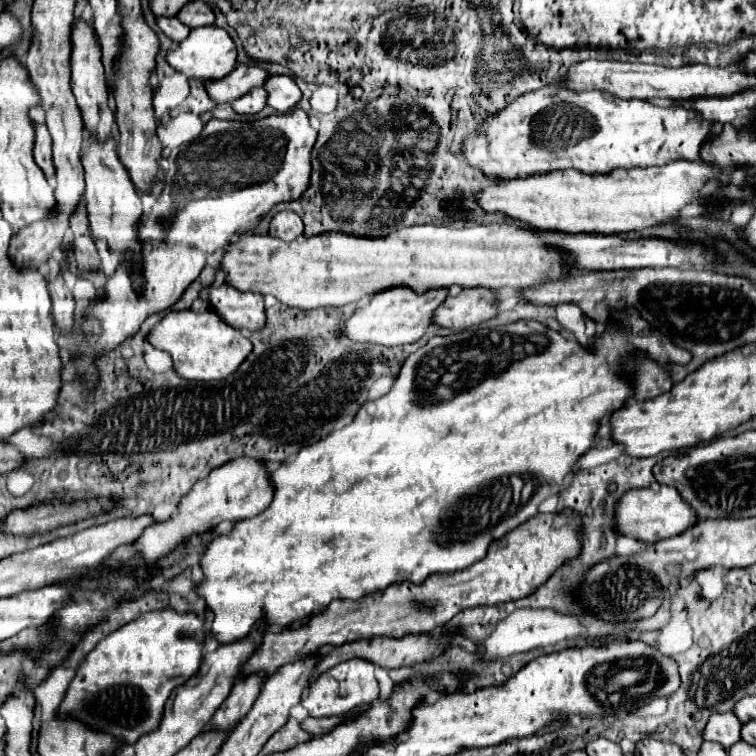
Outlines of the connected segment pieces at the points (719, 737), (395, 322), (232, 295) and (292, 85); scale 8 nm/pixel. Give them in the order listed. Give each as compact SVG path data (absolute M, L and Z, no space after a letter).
M732 712L712 714L702 736L704 736L704 740L718 742L724 748L728 748L740 740L740 726L742 726L742 722L738 718L734 718Z
M398 286L398 288L386 288L372 296L372 300L366 306L358 306L352 316L340 326L340 338L348 338L350 342L368 342L368 344L382 344L382 346L402 346L412 344L426 328L432 324L432 310L444 302L446 292L444 290L426 290L422 294L414 292L412 288Z
M230 284L208 286L206 302L236 330L260 330L264 326L264 298L252 292L240 292Z
M270 76L264 82L264 90L268 92L268 106L276 112L292 110L302 98L300 88L290 76Z

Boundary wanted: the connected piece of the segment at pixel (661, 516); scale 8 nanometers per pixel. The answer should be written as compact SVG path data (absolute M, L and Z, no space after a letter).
M658 486L656 490L654 488L628 490L614 506L614 528L616 528L614 532L620 532L622 536L630 536L636 540L644 540L648 544L680 534L690 524L696 524L696 520L698 518L696 514L692 514L690 506L670 486Z

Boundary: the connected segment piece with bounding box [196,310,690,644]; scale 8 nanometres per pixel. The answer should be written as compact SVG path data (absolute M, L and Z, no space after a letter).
M614 310L612 314L614 326L608 326L602 334L596 336L594 352L582 348L576 340L566 338L536 320L520 320L498 328L476 328L452 332L448 336L434 336L428 340L426 346L410 354L404 360L392 384L392 390L384 398L364 402L350 426L330 432L326 438L312 446L304 446L292 460L282 462L280 468L268 476L274 488L274 500L262 514L248 520L238 520L230 534L220 534L212 538L212 542L206 546L200 558L204 582L196 586L196 594L214 614L210 636L214 636L218 644L232 644L246 638L254 630L256 620L264 620L266 626L290 626L292 622L304 622L304 618L308 618L316 606L328 606L328 602L332 600L358 600L376 590L386 590L390 584L402 580L420 584L430 574L464 570L484 558L490 542L500 540L516 526L536 516L538 504L560 492L560 486L576 464L576 458L580 458L580 454L584 454L584 450L592 446L600 426L600 418L610 416L614 410L626 404L628 394L632 394L632 390L628 390L628 386L624 386L624 382L620 382L620 378L612 374L612 366L616 366L620 350L628 350L628 346L640 346L640 350L648 350L648 354L652 354L656 362L690 362L686 350L680 350L676 344L672 344L672 340L664 338L664 334L656 334L656 330L648 326L648 322L642 322L636 310Z

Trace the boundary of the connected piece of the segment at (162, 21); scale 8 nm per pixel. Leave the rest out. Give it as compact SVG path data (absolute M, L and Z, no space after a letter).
M158 16L156 24L160 26L160 30L172 40L172 42L182 42L186 38L186 34L190 32L188 26L184 26L178 18L166 18L166 16Z

